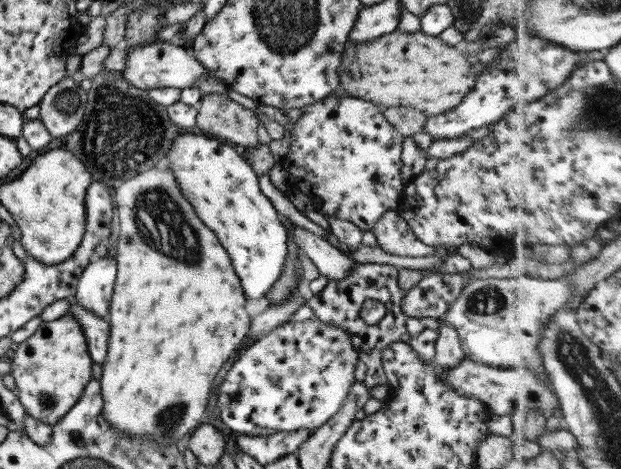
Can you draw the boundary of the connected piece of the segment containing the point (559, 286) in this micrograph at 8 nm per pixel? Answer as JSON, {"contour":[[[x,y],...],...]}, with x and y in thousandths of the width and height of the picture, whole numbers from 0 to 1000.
{"contour":[[[816,591],[816,595],[768,595],[752,603],[739,623],[733,642],[712,672],[713,689],[733,701],[738,714],[741,742],[750,765],[767,770],[799,785],[852,785],[874,806],[884,825],[884,795],[874,774],[874,757],[868,753],[868,729],[878,716],[878,699],[887,687],[894,665],[913,648],[913,640],[926,629],[916,593],[895,597],[865,591]]]}

